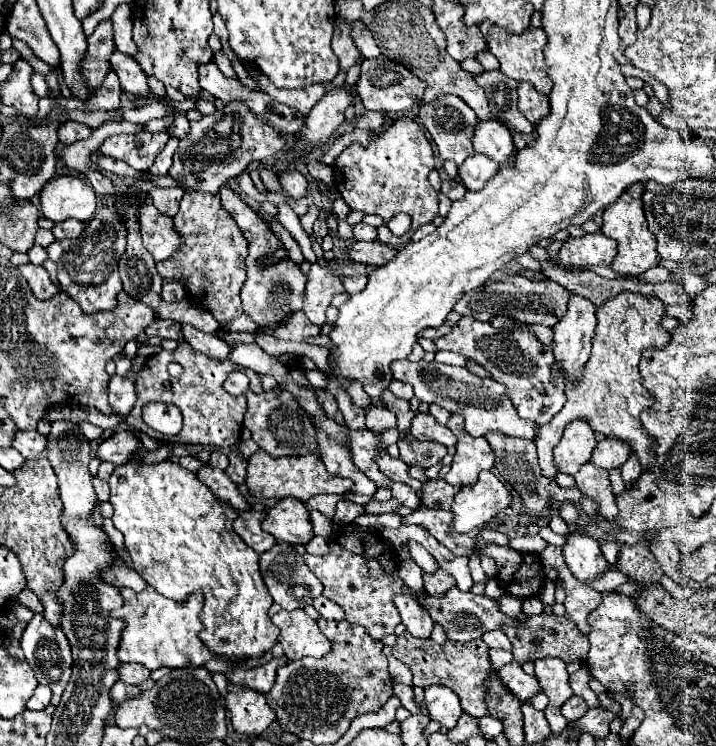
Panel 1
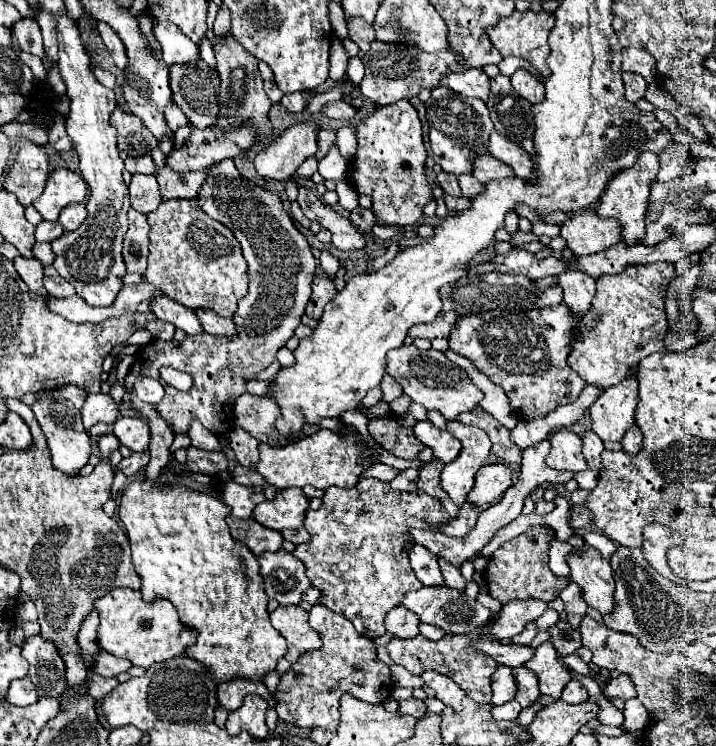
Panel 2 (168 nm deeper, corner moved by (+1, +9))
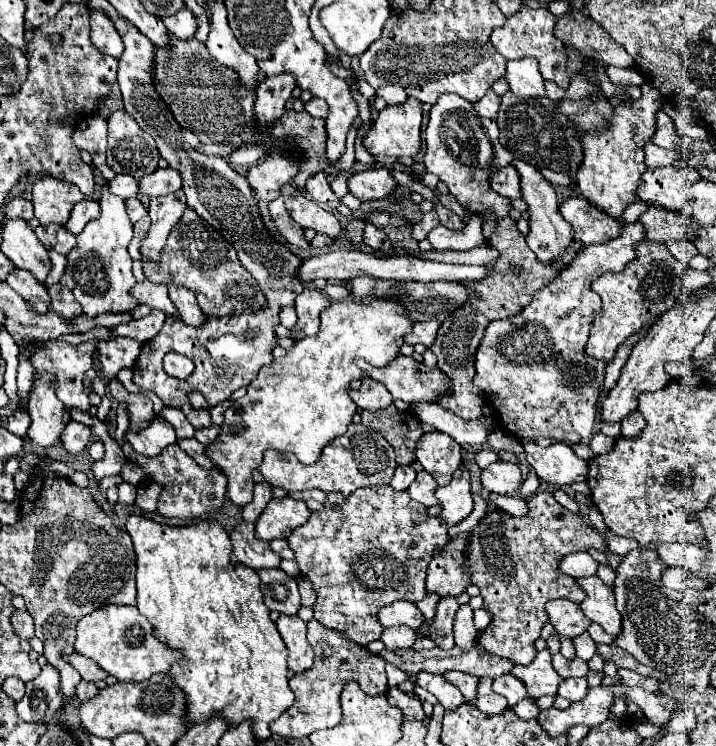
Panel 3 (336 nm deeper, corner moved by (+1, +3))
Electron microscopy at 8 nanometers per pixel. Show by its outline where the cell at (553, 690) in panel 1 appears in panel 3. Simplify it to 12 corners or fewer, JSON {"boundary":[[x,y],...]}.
{"boundary":[[544,649],[530,665],[510,671],[534,699],[554,695],[562,677]]}

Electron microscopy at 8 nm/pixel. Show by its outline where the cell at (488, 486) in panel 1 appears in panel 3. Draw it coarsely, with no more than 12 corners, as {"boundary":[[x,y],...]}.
{"boundary":[[496,461],[482,471],[486,491],[512,495],[522,483],[518,463]]}

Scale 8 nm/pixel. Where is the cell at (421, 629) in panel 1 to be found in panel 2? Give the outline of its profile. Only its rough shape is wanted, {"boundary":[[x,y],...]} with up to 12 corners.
{"boundary":[[404,605],[386,615],[386,629],[402,639],[420,633],[416,613]]}

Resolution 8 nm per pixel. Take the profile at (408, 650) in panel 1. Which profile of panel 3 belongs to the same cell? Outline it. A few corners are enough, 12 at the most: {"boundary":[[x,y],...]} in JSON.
{"boundary":[[444,673],[466,699],[476,697],[478,677],[460,673]]}

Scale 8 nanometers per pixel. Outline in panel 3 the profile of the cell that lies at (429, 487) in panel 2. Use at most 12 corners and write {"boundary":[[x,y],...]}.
{"boundary":[[420,471],[408,487],[410,499],[426,507],[438,505],[436,481]]}

